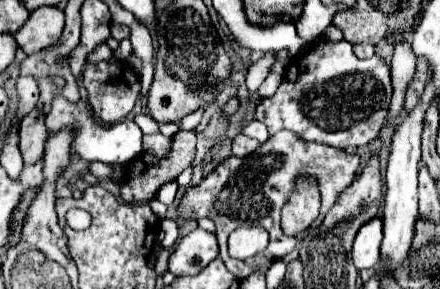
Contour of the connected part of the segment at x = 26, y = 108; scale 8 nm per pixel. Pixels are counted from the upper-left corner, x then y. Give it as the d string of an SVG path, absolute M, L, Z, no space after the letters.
M20 77L18 79L18 95L20 95L20 113L18 113L18 119L16 119L16 125L20 123L20 119L24 115L28 115L36 103L38 103L38 83L34 77Z

